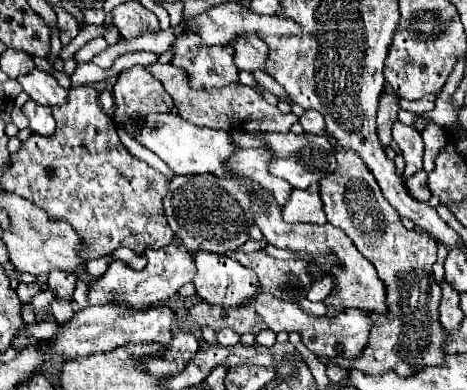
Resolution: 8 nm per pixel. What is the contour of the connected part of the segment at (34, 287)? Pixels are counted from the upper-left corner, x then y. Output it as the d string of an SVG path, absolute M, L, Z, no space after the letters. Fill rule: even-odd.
M20 282L18 288L16 288L16 292L18 292L20 302L28 302L30 298L34 298L34 296L40 292L40 284L36 284L36 282L32 282L32 284L24 284L24 282Z

